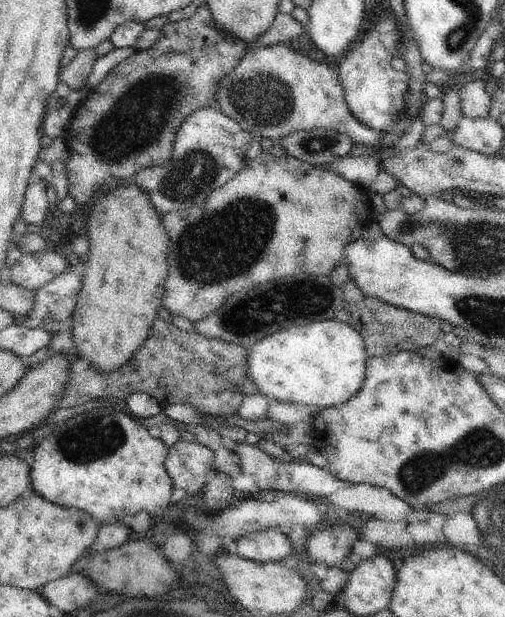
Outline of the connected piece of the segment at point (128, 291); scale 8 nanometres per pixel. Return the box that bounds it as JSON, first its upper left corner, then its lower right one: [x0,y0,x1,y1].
[71,184,169,372]

